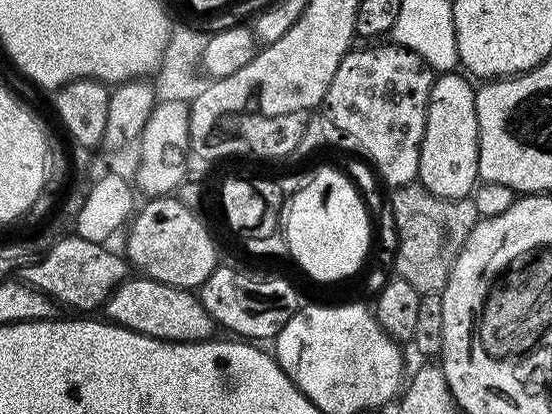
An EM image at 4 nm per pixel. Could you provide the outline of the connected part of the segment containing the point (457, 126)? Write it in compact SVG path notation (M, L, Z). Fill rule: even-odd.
M441 73L434 78L417 174L419 183L431 194L454 200L472 196L479 183L479 121L475 113L477 92L464 74L457 74Z

